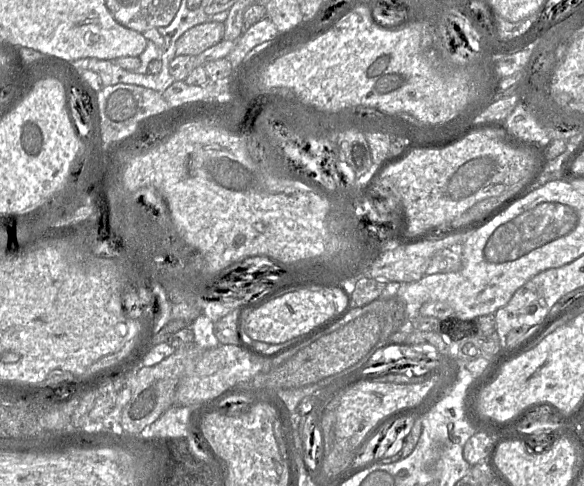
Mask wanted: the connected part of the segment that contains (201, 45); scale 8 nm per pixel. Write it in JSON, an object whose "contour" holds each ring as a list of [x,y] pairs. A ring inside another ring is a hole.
{"contour":[[[209,21],[184,32],[176,42],[176,56],[196,56],[223,39],[224,23]]]}

